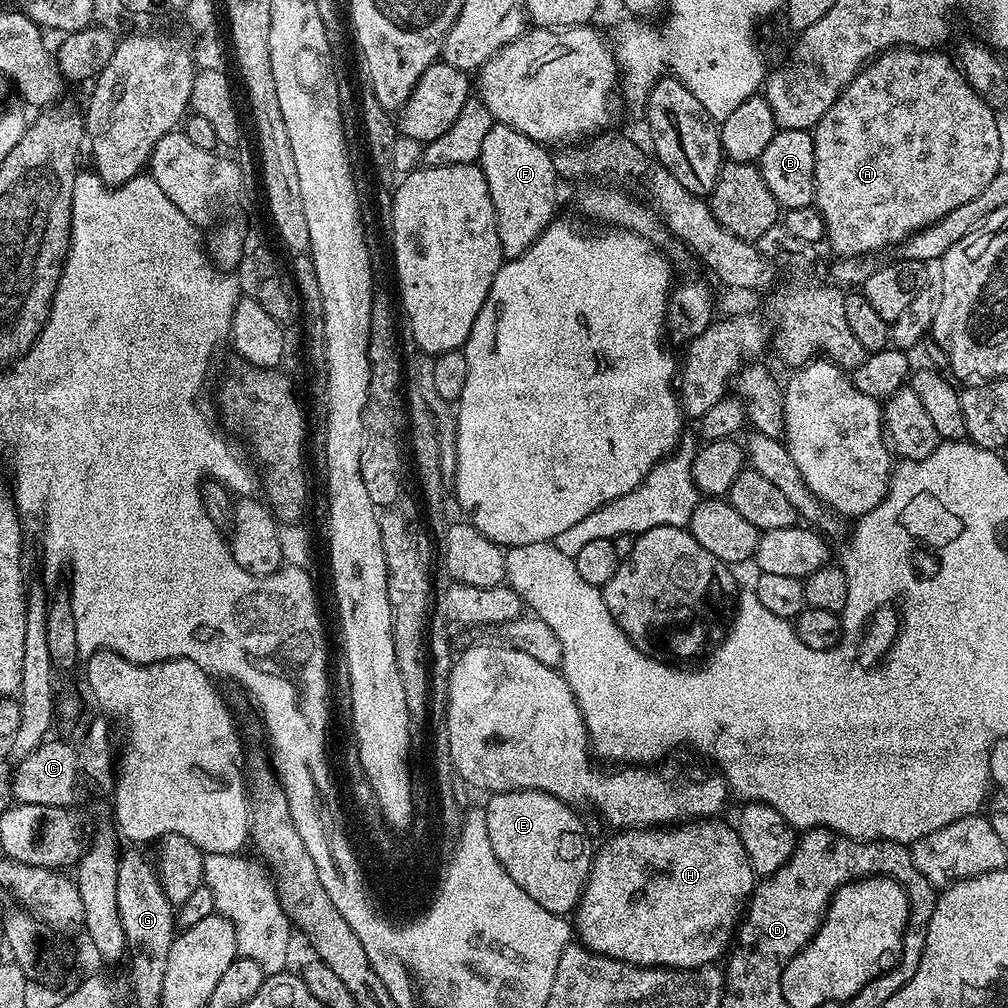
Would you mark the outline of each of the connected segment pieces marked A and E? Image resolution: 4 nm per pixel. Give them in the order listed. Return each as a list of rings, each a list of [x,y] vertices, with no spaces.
[[[897,46],[881,52],[879,56],[868,61],[859,74],[845,86],[840,97],[826,110],[826,114],[816,127],[811,129],[814,142],[814,178],[816,179],[816,198],[814,205],[824,220],[824,235],[826,243],[837,253],[837,257],[866,256],[877,254],[883,248],[891,249],[901,244],[910,234],[930,226],[938,218],[950,214],[950,210],[958,210],[970,198],[978,198],[1000,170],[1002,158],[1002,142],[998,142],[998,116],[991,112],[989,101],[974,91],[968,84],[968,79],[960,70],[960,65],[951,55],[943,56],[940,50],[921,50],[907,46]]]
[[[538,790],[497,792],[489,795],[487,800],[484,813],[490,846],[494,846],[494,854],[498,854],[498,862],[502,862],[506,874],[510,874],[510,878],[514,878],[514,882],[518,882],[518,886],[522,886],[522,890],[526,890],[526,894],[530,894],[530,898],[542,906],[542,910],[567,917],[584,892],[594,855],[594,843],[584,833],[581,813],[573,805],[564,804],[558,798]]]

